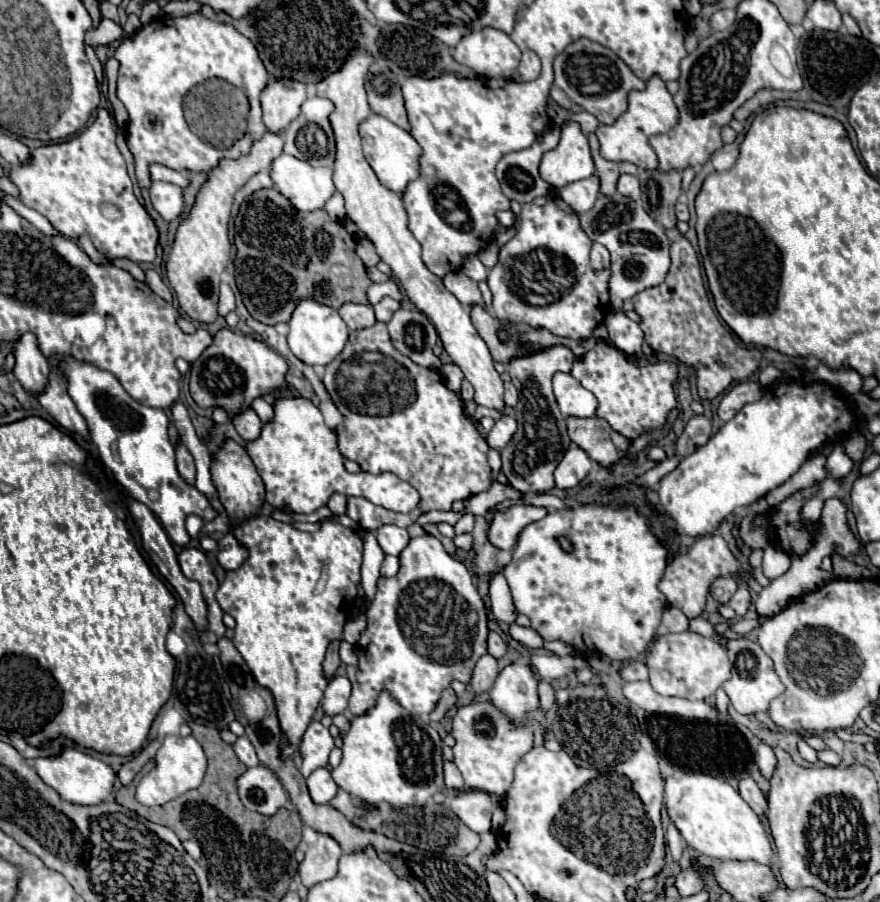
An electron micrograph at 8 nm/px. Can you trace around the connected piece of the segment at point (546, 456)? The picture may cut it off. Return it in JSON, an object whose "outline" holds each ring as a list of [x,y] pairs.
{"outline":[[[552,345],[538,353],[526,357],[514,357],[508,361],[508,373],[512,383],[520,391],[518,405],[514,407],[514,417],[518,421],[518,431],[512,441],[502,449],[502,473],[508,483],[522,493],[546,493],[554,487],[554,469],[562,455],[568,451],[570,439],[566,433],[566,419],[558,409],[552,393],[552,375],[556,371],[570,371],[574,355],[564,345]]]}

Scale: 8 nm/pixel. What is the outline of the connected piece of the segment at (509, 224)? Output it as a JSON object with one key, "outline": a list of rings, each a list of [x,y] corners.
{"outline":[[[508,209],[508,211],[498,211],[498,213],[496,213],[496,219],[498,219],[498,225],[500,225],[502,231],[512,229],[514,223],[516,223],[516,215],[514,215],[510,209]]]}

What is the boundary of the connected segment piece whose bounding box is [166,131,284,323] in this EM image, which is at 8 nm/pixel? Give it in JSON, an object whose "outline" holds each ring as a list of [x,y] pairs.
{"outline":[[[266,131],[262,139],[254,141],[250,153],[238,159],[220,159],[220,163],[208,171],[208,179],[202,183],[196,195],[196,203],[192,205],[188,217],[180,223],[170,253],[166,257],[166,277],[170,287],[176,291],[180,307],[200,323],[212,323],[218,313],[218,287],[220,273],[226,269],[230,257],[230,241],[228,241],[228,221],[230,209],[236,191],[258,171],[268,169],[270,163],[282,153],[284,135]]]}

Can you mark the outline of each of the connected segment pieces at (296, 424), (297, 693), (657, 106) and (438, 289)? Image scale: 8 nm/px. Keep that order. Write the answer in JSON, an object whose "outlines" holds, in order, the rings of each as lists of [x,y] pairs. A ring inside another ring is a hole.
{"outlines":[[[[280,397],[272,407],[274,417],[262,425],[262,433],[254,441],[246,443],[246,451],[266,485],[266,501],[272,507],[288,507],[294,513],[314,513],[318,507],[328,503],[332,493],[366,497],[380,507],[400,513],[408,513],[418,505],[420,495],[416,489],[392,473],[348,473],[338,449],[336,429],[330,429],[324,423],[320,409],[310,399]]],[[[260,515],[244,521],[234,529],[234,535],[240,543],[248,547],[250,557],[234,571],[226,573],[226,579],[220,583],[216,591],[216,599],[220,607],[236,619],[234,629],[234,645],[248,663],[254,679],[270,689],[278,721],[282,729],[280,739],[280,757],[296,759],[300,757],[300,741],[304,729],[312,721],[316,707],[324,695],[328,679],[322,671],[324,653],[330,641],[342,637],[344,623],[348,621],[348,611],[354,605],[358,585],[360,585],[360,567],[362,567],[362,539],[348,527],[340,523],[326,521],[314,533],[304,533],[294,529],[288,523],[280,523],[270,515]],[[324,559],[328,559],[328,569],[322,569]]],[[[652,75],[646,83],[644,91],[632,91],[628,93],[628,109],[622,113],[612,125],[600,125],[596,129],[598,141],[600,141],[600,153],[610,161],[630,161],[642,169],[656,169],[658,161],[652,153],[652,147],[648,145],[648,137],[656,133],[670,131],[678,121],[678,109],[674,103],[674,97],[666,89],[666,83]]],[[[354,47],[346,61],[336,69],[334,73],[328,73],[324,79],[320,79],[314,89],[318,97],[326,97],[334,103],[334,111],[330,115],[330,125],[334,129],[336,139],[336,161],[334,161],[334,185],[344,195],[346,201],[346,215],[358,225],[360,231],[366,233],[366,237],[374,243],[380,259],[388,263],[396,275],[396,281],[406,291],[408,299],[430,317],[434,323],[438,337],[442,339],[442,345],[450,359],[462,369],[464,377],[474,387],[474,401],[478,405],[484,405],[494,411],[504,411],[504,381],[494,369],[494,359],[482,341],[482,337],[476,333],[468,309],[452,297],[452,293],[446,291],[442,285],[442,279],[436,277],[426,269],[426,265],[420,259],[420,243],[412,237],[412,233],[406,227],[406,213],[404,205],[398,193],[390,191],[380,183],[374,169],[366,161],[362,153],[362,143],[358,135],[358,125],[364,121],[372,111],[366,101],[364,91],[364,79],[368,73],[368,67],[372,65],[372,53],[364,47]]]]}

